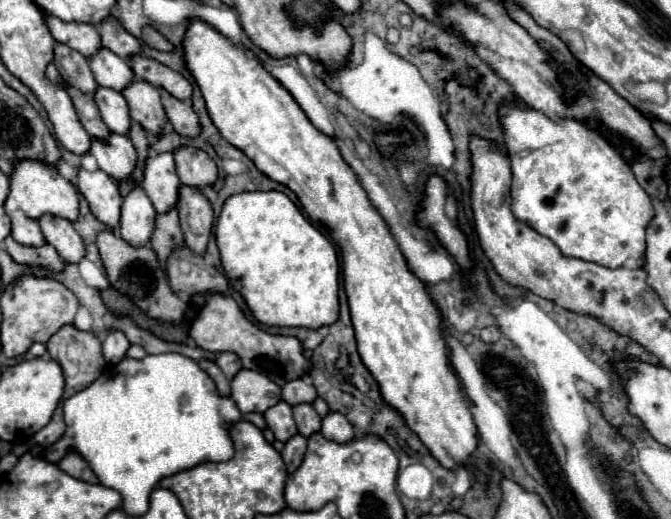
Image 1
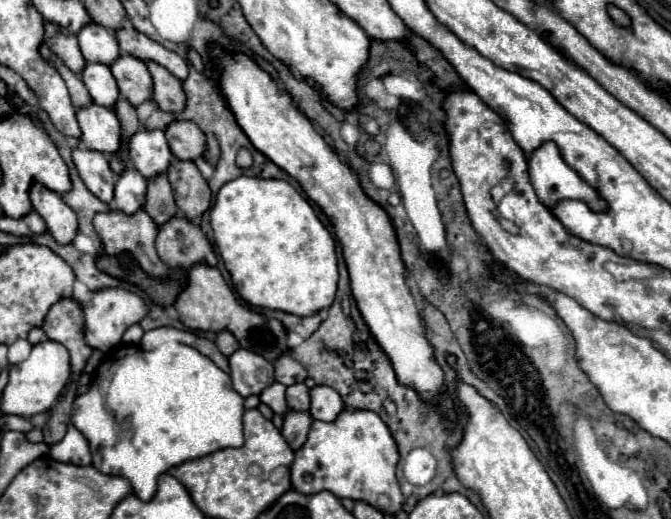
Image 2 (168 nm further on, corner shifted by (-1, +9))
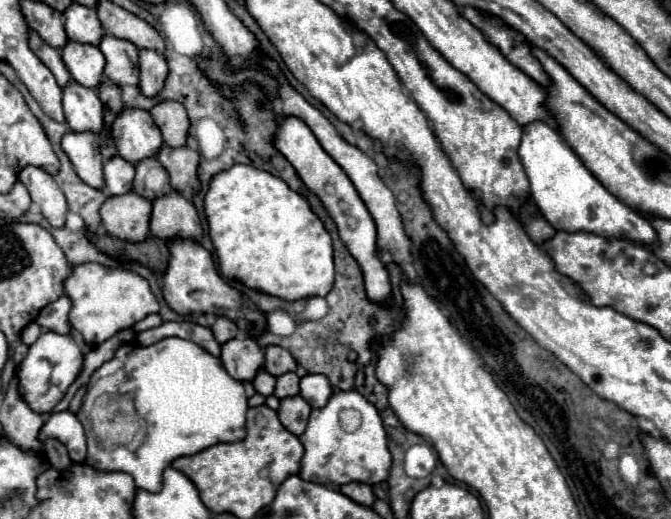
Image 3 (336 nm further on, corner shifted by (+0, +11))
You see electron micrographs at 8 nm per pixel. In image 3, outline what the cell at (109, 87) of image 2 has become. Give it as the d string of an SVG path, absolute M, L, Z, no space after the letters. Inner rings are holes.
M67 41L65 47L61 49L61 59L69 69L71 77L85 87L95 89L105 79L103 77L105 57L101 57L101 51L95 45Z

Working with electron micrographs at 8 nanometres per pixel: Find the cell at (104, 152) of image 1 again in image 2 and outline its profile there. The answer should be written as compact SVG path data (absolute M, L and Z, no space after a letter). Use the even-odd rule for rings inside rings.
M94 103L94 107L86 107L86 111L78 111L76 115L82 129L80 141L84 141L88 149L102 153L116 153L120 149L122 131L112 109Z

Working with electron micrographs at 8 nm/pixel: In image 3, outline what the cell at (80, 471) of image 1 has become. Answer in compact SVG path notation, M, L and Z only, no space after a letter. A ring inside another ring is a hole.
M71 411L51 413L45 419L43 427L39 429L39 441L47 441L47 439L59 439L67 447L67 451L75 463L85 461L87 447L85 447L83 425Z

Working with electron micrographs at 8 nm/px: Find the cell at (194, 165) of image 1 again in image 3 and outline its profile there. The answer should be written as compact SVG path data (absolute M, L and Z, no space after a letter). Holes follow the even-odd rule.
M161 101L149 113L169 147L185 145L185 137L189 133L189 117L179 101Z

